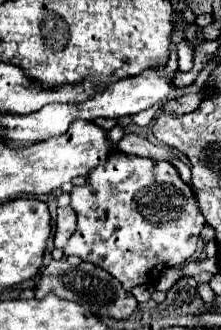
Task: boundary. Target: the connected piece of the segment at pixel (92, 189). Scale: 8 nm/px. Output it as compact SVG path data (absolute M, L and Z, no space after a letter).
M119 152L111 154L107 164L97 166L89 174L87 186L73 188L71 206L77 212L77 230L65 246L65 254L75 254L85 262L101 266L129 292L139 284L155 284L155 272L187 262L193 256L197 238L205 226L205 218L199 214L199 206L191 188L183 182L173 164Z

